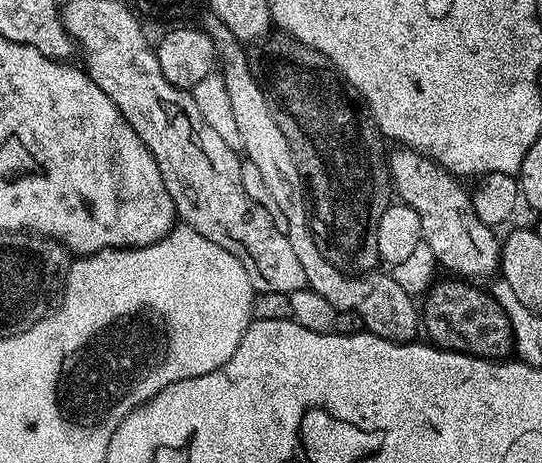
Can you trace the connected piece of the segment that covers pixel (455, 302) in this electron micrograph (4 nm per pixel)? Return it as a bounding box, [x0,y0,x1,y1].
[420,277,514,361]

